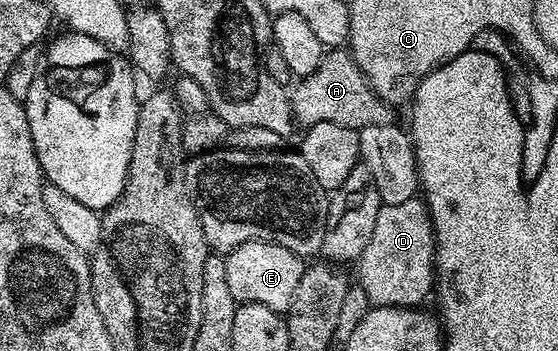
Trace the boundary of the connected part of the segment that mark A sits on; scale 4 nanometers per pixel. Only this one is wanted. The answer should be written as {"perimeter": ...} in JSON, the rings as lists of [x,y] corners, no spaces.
{"perimeter":[[[330,48],[325,51],[316,72],[301,79],[298,87],[290,94],[290,111],[294,113],[295,123],[305,128],[316,124],[340,124],[344,128],[359,131],[368,128],[368,124],[388,124],[394,122],[391,103],[384,101],[370,87],[370,81],[360,72],[349,53],[342,48]]]}

